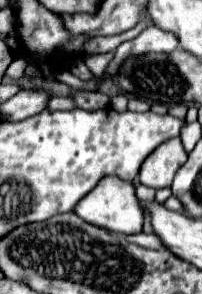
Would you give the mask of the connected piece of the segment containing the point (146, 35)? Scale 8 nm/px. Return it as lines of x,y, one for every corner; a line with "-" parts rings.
148,25
136,39
126,41
118,47
112,63
106,69
106,75
116,75
116,69
120,67
120,61
124,61
124,57
130,55
138,55
138,53
146,53
146,51
156,51
156,53
170,53
178,49
178,37
170,31
162,31
156,25

